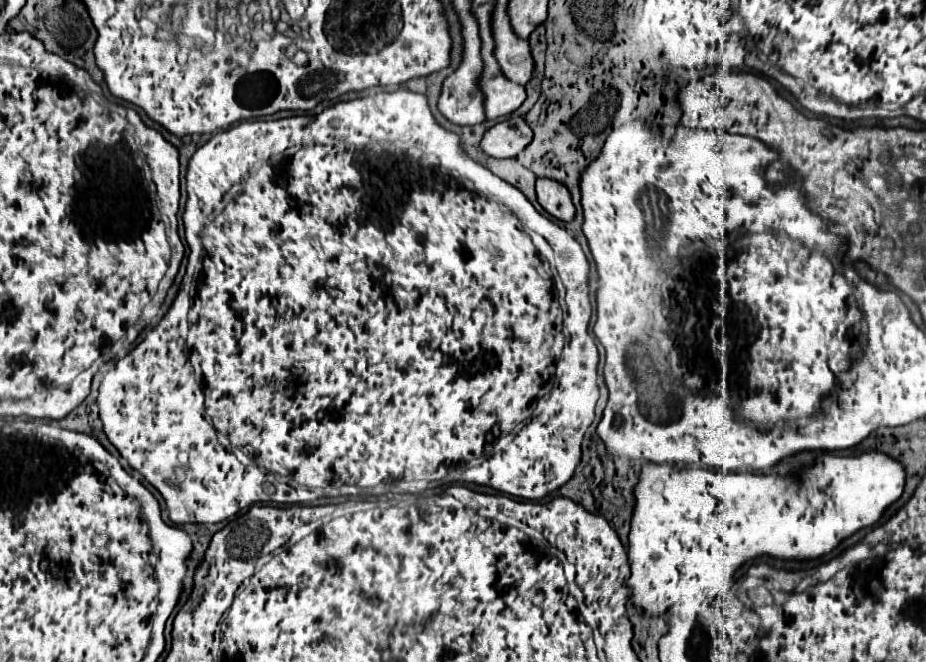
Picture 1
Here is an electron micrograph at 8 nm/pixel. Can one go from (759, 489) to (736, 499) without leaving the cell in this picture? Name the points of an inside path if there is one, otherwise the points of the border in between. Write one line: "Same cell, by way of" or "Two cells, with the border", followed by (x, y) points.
Same cell, by way of (749, 499)

